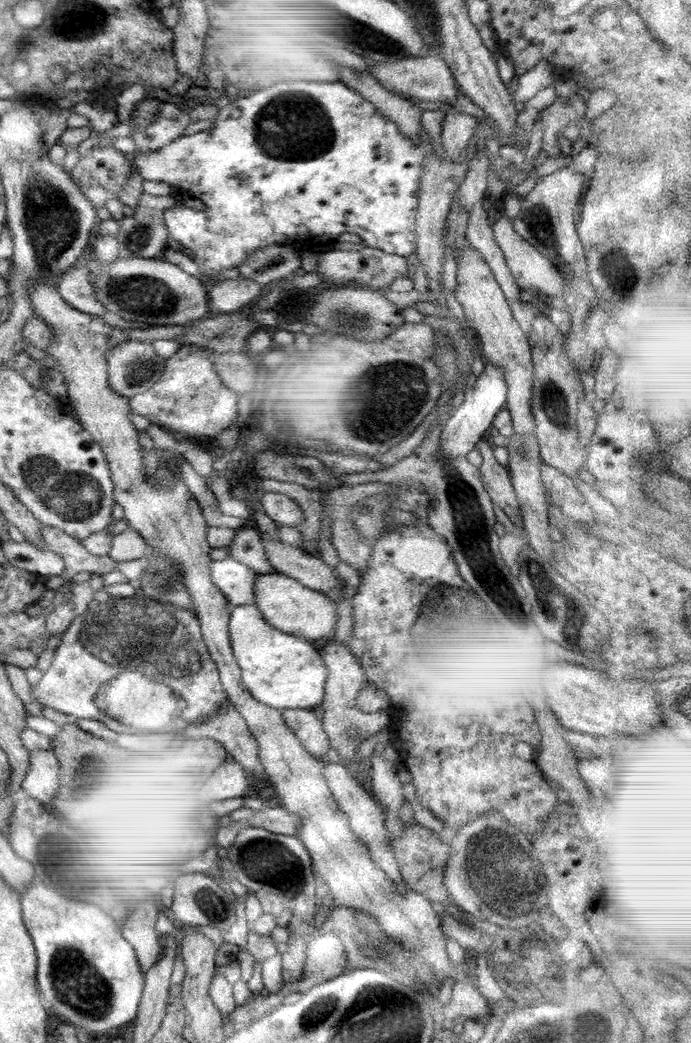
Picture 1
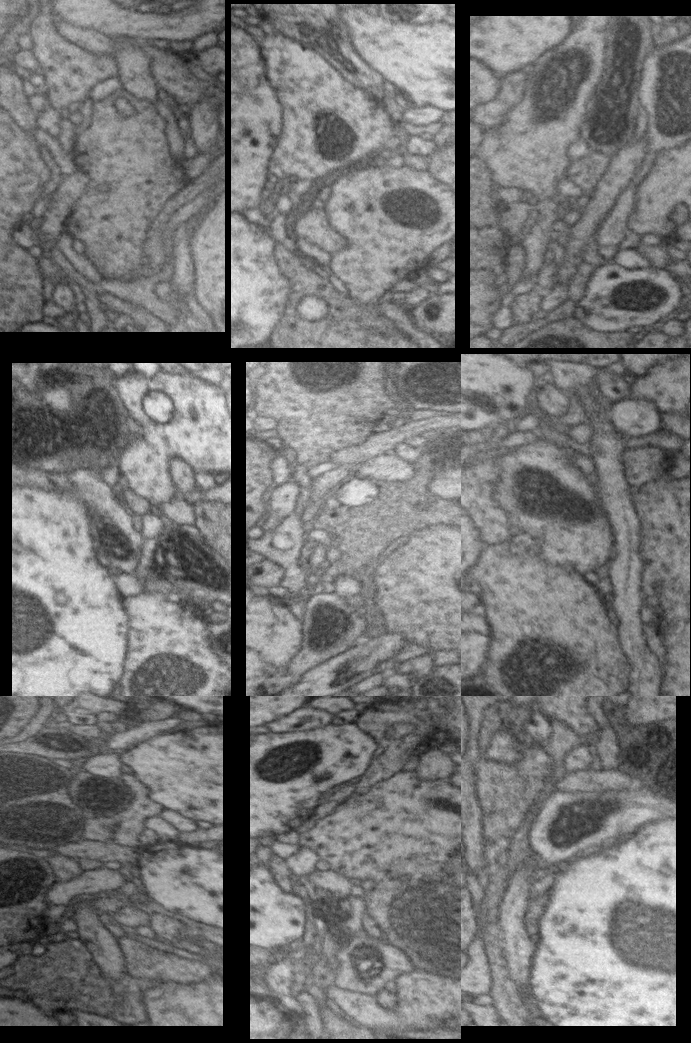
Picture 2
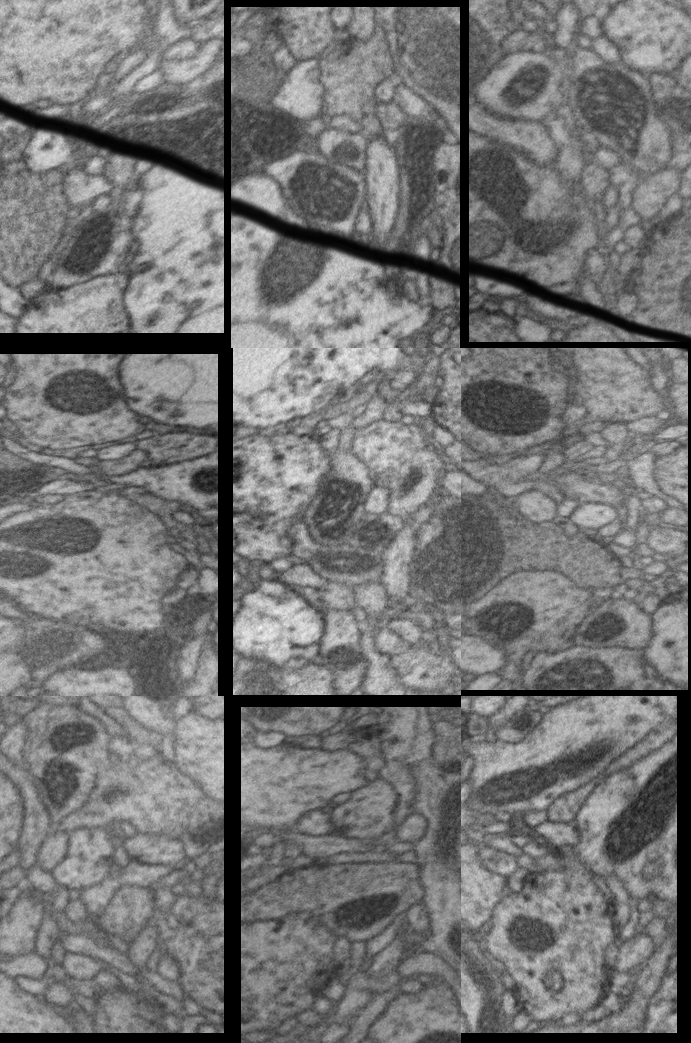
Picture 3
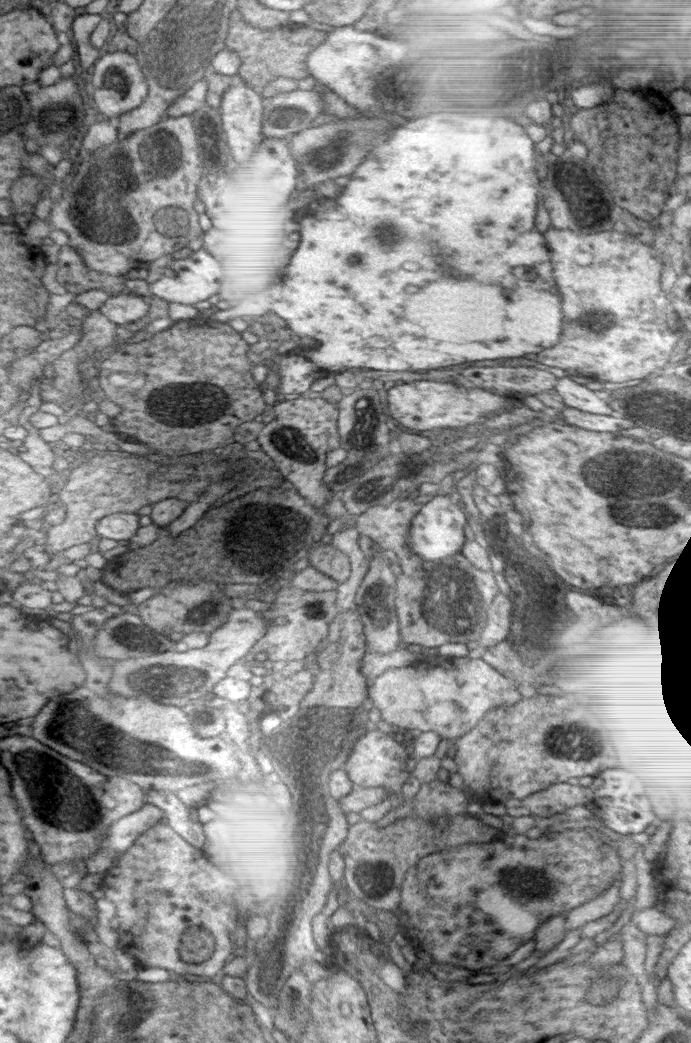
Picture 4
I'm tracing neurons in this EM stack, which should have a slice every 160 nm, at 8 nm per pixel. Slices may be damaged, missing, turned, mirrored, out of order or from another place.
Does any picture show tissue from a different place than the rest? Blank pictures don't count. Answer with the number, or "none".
1

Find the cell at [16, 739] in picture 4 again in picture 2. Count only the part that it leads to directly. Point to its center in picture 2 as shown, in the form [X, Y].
[325, 121]

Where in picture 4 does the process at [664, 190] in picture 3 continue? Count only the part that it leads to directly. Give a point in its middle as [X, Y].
[24, 193]

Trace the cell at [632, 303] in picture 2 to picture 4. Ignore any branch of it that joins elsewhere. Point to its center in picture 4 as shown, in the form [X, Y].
[124, 308]

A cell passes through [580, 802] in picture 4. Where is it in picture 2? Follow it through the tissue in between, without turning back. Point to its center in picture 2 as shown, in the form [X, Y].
[70, 72]

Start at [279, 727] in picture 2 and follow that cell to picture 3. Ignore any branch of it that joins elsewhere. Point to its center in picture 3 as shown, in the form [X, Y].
[164, 449]

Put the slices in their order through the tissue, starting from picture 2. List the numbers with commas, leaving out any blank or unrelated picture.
2, 3, 4

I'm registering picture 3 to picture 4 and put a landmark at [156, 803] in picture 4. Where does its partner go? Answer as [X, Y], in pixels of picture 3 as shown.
[567, 816]

